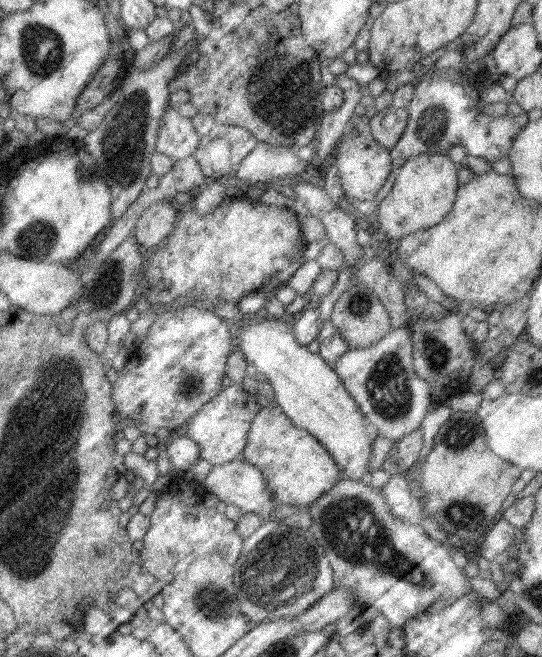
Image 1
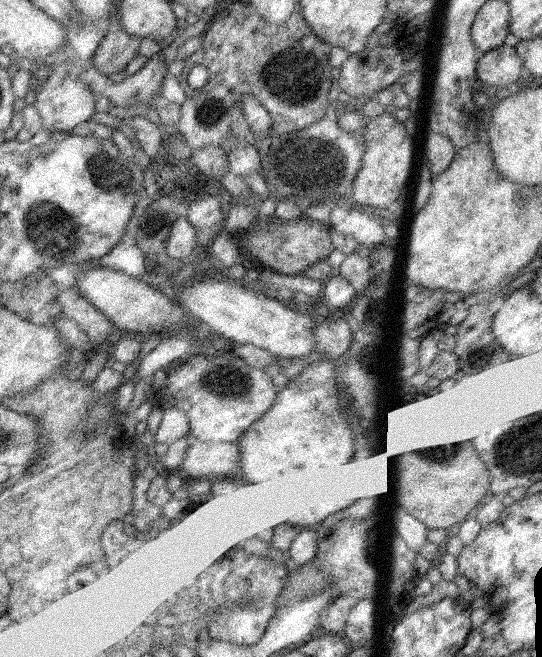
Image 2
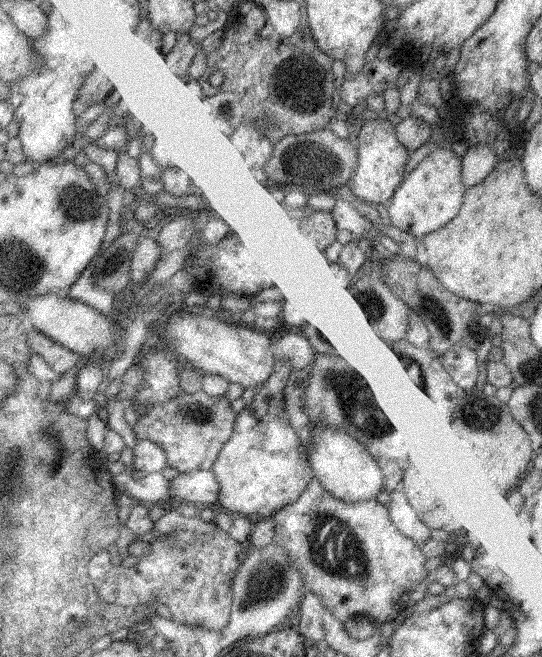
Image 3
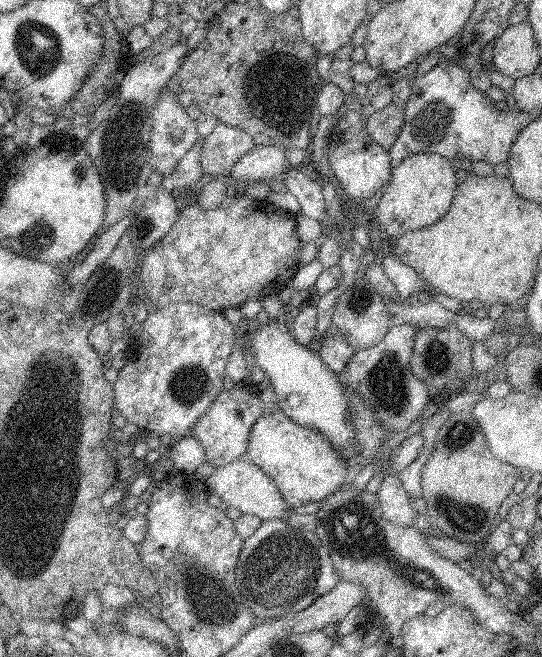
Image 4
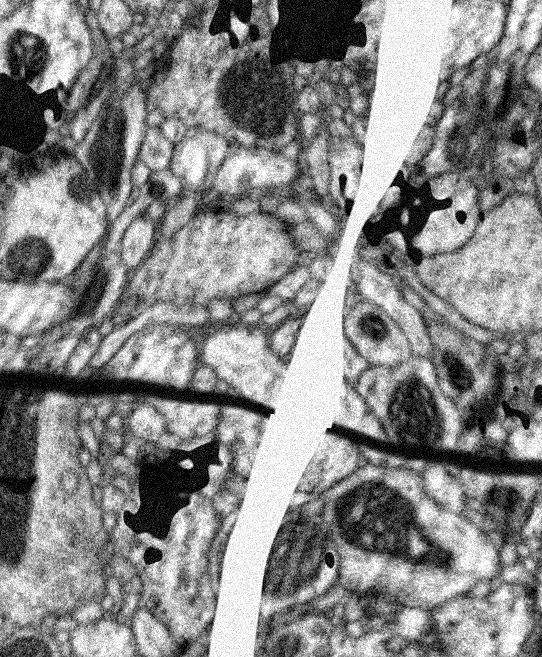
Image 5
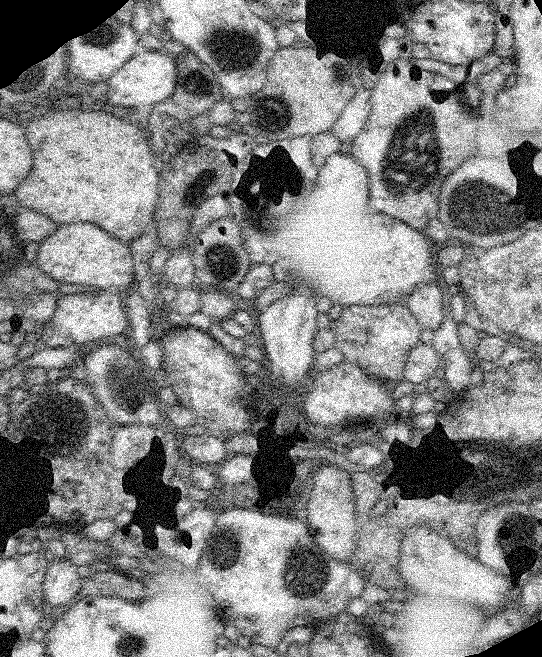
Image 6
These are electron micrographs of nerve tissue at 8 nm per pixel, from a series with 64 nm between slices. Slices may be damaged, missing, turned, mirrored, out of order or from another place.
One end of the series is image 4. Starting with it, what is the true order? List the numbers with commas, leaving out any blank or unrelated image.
4, 1, 5, 6, 3, 2

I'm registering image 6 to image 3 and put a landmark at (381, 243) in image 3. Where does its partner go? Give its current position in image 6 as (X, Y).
(157, 278)

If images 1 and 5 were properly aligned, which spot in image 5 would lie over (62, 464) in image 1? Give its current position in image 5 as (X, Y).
(21, 431)

